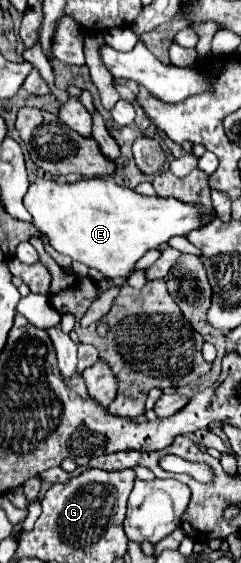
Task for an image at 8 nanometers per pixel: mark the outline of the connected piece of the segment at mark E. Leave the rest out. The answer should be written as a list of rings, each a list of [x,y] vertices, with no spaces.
[[[83,178],[75,184],[57,184],[55,180],[33,180],[25,198],[25,208],[33,216],[33,224],[47,234],[51,246],[71,256],[73,260],[83,262],[89,268],[99,270],[105,278],[129,278],[135,270],[137,260],[151,248],[159,248],[163,242],[169,242],[175,234],[187,234],[203,226],[203,206],[201,204],[183,204],[175,198],[147,198],[137,194],[131,188],[119,186],[111,178]]]

